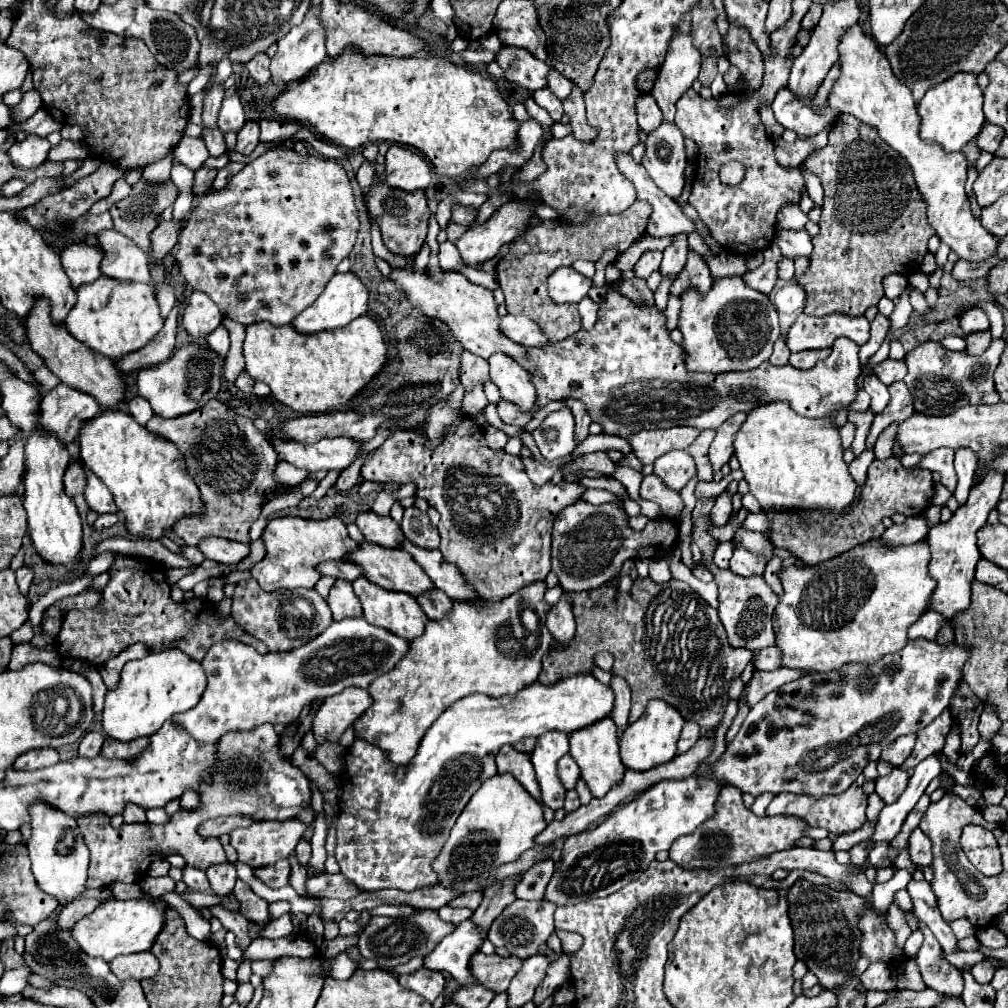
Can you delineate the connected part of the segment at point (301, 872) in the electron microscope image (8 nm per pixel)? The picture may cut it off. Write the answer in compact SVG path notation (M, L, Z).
M290 856L288 860L290 860L290 864L292 864L290 886L292 886L300 896L304 896L304 894L306 894L306 890L304 890L304 884L306 884L306 870L304 870L302 866L298 866L298 862L296 862L294 856Z

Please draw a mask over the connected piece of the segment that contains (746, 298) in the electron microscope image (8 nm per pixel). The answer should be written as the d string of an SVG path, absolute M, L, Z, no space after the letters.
M742 276L714 278L710 292L694 292L688 288L680 296L682 310L678 328L684 336L688 370L696 372L730 372L752 370L770 358L774 342L780 338L778 312L770 298L744 284Z

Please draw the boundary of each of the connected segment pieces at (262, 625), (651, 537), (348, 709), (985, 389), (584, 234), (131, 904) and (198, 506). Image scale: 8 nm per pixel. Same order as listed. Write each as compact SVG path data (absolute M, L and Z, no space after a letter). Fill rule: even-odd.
M252 582L236 586L232 596L232 618L246 634L262 640L270 652L286 652L310 642L332 622L332 612L324 598L314 588L294 588L282 592L250 592Z
M578 500L570 506L566 506L554 520L554 532L552 532L552 572L558 576L560 586L564 592L582 592L582 590L592 590L598 588L600 584L612 580L618 576L622 562L628 558L660 558L668 556L670 550L674 548L674 542L678 540L678 524L674 520L658 518L656 524L646 524L644 530L632 530L628 526L628 514L622 504L616 502L606 502L600 506L588 504L584 500Z
M346 688L338 696L328 696L320 710L316 712L312 730L318 742L322 740L332 740L338 742L340 734L354 724L366 708L370 708L370 692L366 688ZM328 734L328 736L326 736ZM338 736L338 738L336 738Z
M1004 338L992 340L990 348L980 356L970 356L968 352L954 352L940 346L940 342L928 340L918 344L906 354L908 374L904 378L910 394L914 396L914 410L928 416L946 416L968 404L996 404L998 392L994 390L994 368L1006 346Z
M636 200L626 212L598 216L578 226L558 220L542 220L540 226L526 230L510 244L510 252L500 258L496 266L496 280L504 290L508 314L530 316L530 320L542 328L548 342L566 340L570 334L576 334L580 330L578 304L554 304L546 294L546 278L560 266L572 266L578 258L598 262L608 246L616 246L618 252L624 252L638 236L644 234L648 216L650 206L642 200Z
M108 900L100 904L92 914L84 916L82 920L74 924L72 938L78 942L82 952L86 952L88 956L110 962L120 954L136 954L136 952L150 950L162 924L164 924L164 912L156 910L148 902Z
M104 410L84 420L78 446L84 466L110 488L118 510L126 518L128 532L156 540L164 536L164 528L172 528L178 518L202 512L202 500L192 476L186 472L184 456L174 444L134 422L130 414Z

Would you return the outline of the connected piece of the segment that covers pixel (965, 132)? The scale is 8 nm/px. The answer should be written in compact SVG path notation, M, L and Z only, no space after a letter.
M960 72L950 80L936 84L930 88L918 104L918 114L922 118L922 140L936 142L944 152L958 152L964 144L968 144L982 128L984 112L982 112L982 90L976 84L976 74Z

